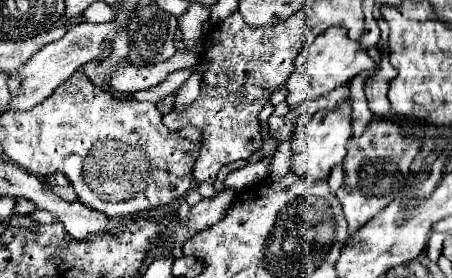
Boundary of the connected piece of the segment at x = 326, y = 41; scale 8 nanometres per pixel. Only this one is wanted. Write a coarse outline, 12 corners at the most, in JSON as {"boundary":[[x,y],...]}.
{"boundary":[[332,26],[296,54],[286,82],[296,108],[376,62]]}

